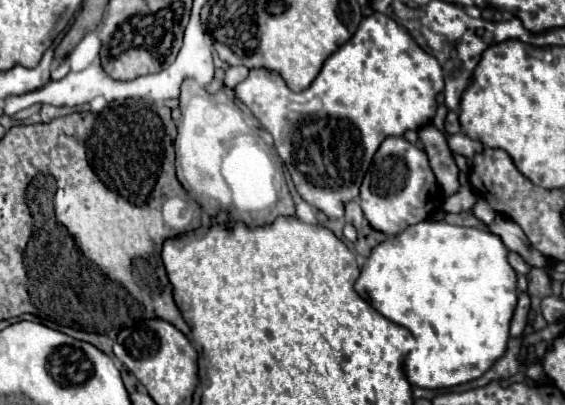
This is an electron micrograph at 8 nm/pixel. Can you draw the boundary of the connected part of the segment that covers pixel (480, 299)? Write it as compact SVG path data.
M425 220L425 222L419 222L419 224L413 224L409 228L405 228L399 236L393 236L393 238L387 238L385 242L381 242L379 246L373 248L371 256L367 258L367 264L361 268L361 276L357 278L355 282L355 290L361 298L365 298L377 312L381 312L387 320L399 324L399 326L405 326L417 340L419 348L411 350L405 360L403 360L403 370L405 370L405 378L419 386L419 388L453 388L457 384L465 384L469 380L475 380L479 376L483 376L497 358L501 358L505 354L505 348L507 348L507 340L509 340L509 322L511 322L511 316L513 316L513 310L517 306L517 274L515 270L509 266L507 262L507 248L503 246L501 238L497 238L495 234L491 232L483 232L479 228L463 228L463 226L453 226L453 224L447 224L447 222L431 222L431 220Z

